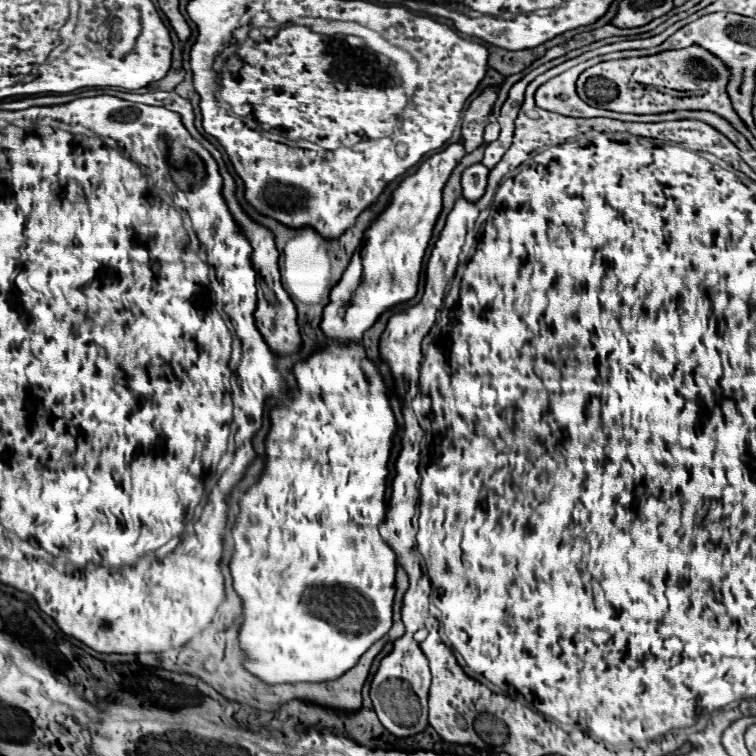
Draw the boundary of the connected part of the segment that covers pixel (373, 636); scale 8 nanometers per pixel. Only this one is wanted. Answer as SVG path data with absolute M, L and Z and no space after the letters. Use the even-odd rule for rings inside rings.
M328 340L328 344L320 350L316 350L308 360L296 362L292 368L298 384L298 394L288 407L274 407L270 413L270 432L264 440L264 472L260 476L260 482L252 484L242 500L240 500L240 512L236 516L232 536L234 536L234 552L229 563L234 590L242 600L242 624L238 630L238 642L240 650L246 654L244 668L260 678L266 684L296 684L296 682L330 682L340 678L344 672L348 672L360 656L376 642L380 640L392 626L392 604L396 594L396 556L394 550L382 540L378 528L386 518L386 478L388 478L388 458L394 444L396 434L396 418L388 402L388 390L382 380L380 370L374 362L368 360L366 350L360 342L338 342ZM294 454L300 454L300 460L294 460Z

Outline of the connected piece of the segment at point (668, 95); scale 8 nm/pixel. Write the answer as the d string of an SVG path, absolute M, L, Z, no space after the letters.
M700 46L676 52L660 52L644 58L626 58L600 62L584 70L578 78L578 96L596 108L630 112L630 114L662 114L672 110L710 110L728 120L738 132L744 122L728 104L724 84L728 82L728 68Z

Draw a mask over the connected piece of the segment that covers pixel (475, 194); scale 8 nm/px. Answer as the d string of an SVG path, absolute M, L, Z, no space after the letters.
M474 164L462 172L462 196L468 202L478 202L486 190L488 168L484 164Z

